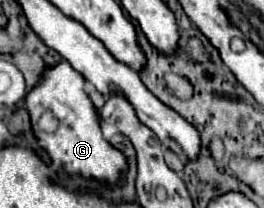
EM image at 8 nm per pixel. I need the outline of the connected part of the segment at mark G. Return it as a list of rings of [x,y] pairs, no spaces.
[[[58,61],[52,65],[44,65],[40,71],[40,79],[34,89],[26,95],[26,107],[32,117],[32,127],[44,113],[52,113],[58,119],[58,129],[54,133],[36,131],[40,145],[48,151],[52,163],[66,173],[80,173],[84,177],[94,177],[98,181],[108,181],[114,185],[122,171],[126,169],[126,159],[120,151],[108,145],[102,139],[102,131],[98,125],[98,113],[84,91],[84,77],[70,67],[68,61]]]

